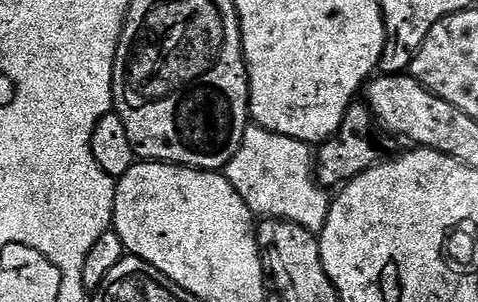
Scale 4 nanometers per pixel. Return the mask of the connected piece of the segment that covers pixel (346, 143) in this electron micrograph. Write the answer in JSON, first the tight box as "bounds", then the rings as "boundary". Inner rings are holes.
{"bounds":[314,103,395,191],"boundary":[[[365,103],[351,105],[340,128],[328,140],[317,146],[314,175],[318,178],[318,184],[327,191],[337,190],[356,175],[387,160],[395,152],[394,145],[390,140],[392,140],[391,134],[378,124],[369,105]]]}

